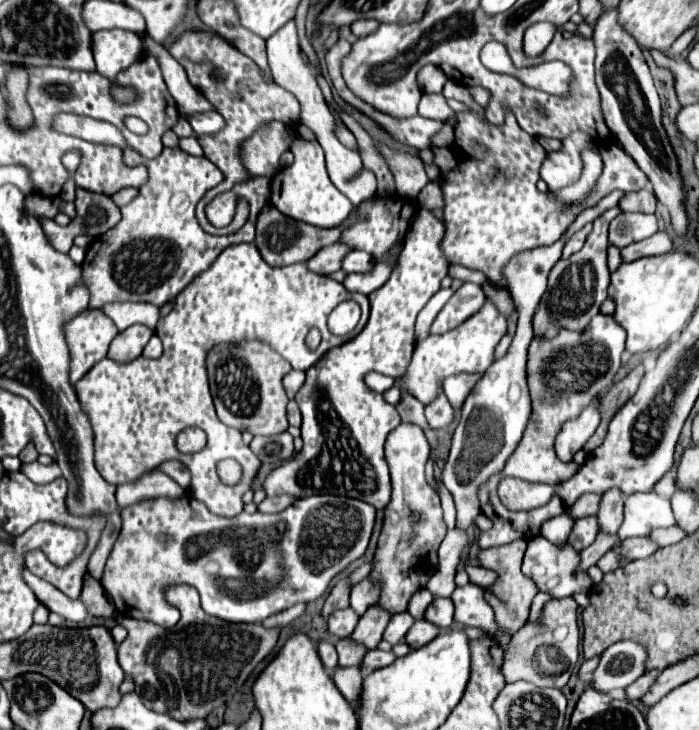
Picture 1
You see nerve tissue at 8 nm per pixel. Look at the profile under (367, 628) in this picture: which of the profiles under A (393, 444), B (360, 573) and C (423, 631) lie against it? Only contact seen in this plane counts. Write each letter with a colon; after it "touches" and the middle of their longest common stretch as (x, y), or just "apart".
A: touches (384, 608)
B: apart
C: apart

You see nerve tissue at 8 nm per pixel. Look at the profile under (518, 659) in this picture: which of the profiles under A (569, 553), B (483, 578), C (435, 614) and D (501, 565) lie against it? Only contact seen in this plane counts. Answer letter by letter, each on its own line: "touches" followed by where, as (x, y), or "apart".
A: touches (562, 597)
B: apart
C: apart
D: touches (520, 626)

